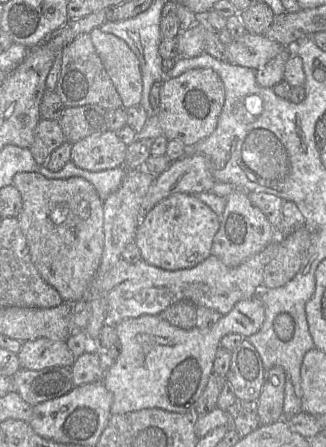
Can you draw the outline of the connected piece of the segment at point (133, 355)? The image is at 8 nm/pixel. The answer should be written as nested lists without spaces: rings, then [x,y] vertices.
[[[259,295],[237,302],[230,312],[223,315],[209,330],[197,327],[185,330],[171,325],[160,315],[142,315],[124,319],[113,324],[117,331],[121,353],[113,366],[104,373],[102,383],[112,394],[111,415],[133,412],[147,408],[160,408],[171,412],[194,411],[194,406],[213,373],[213,362],[221,339],[232,333],[245,338],[256,334],[265,320],[265,307]]]

